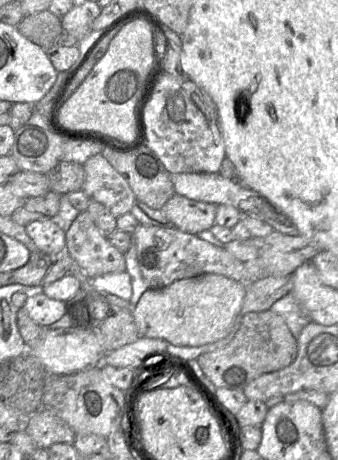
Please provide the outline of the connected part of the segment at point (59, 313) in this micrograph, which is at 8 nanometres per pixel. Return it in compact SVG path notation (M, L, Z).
M42 285L37 290L31 291L23 307L29 317L42 327L57 322L66 313L66 302L47 297L42 292Z

